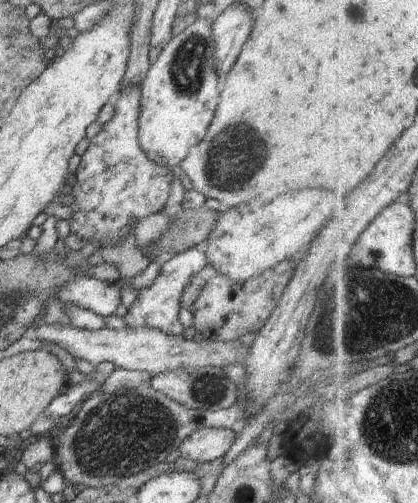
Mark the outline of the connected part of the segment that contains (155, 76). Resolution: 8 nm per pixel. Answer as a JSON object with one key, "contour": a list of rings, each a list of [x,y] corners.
{"contour":[[[203,17],[171,37],[141,82],[138,144],[158,166],[181,164],[190,149],[204,140],[220,102],[223,80],[214,66],[212,26],[212,20]]]}

